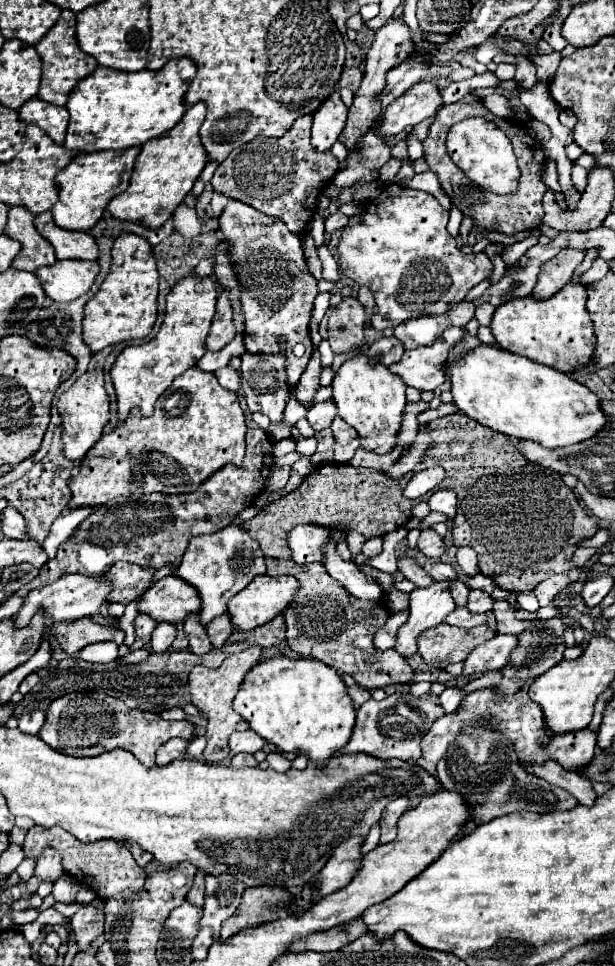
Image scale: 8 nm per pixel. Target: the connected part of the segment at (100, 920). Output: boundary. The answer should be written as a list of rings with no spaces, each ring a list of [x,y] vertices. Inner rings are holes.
[[[84,906],[72,916],[72,930],[76,934],[76,944],[80,950],[86,950],[92,940],[104,932],[104,914],[96,908]]]

